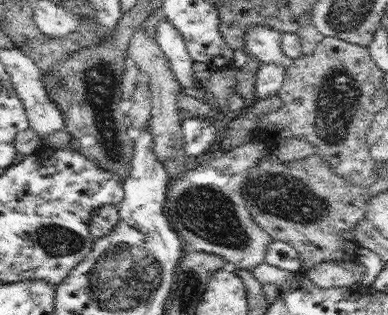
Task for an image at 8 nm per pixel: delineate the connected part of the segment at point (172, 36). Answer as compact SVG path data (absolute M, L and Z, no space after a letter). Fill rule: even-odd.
M163 16L157 22L156 30L155 41L164 51L181 88L192 86L193 82L196 81L193 69L194 60L187 51L182 33Z

